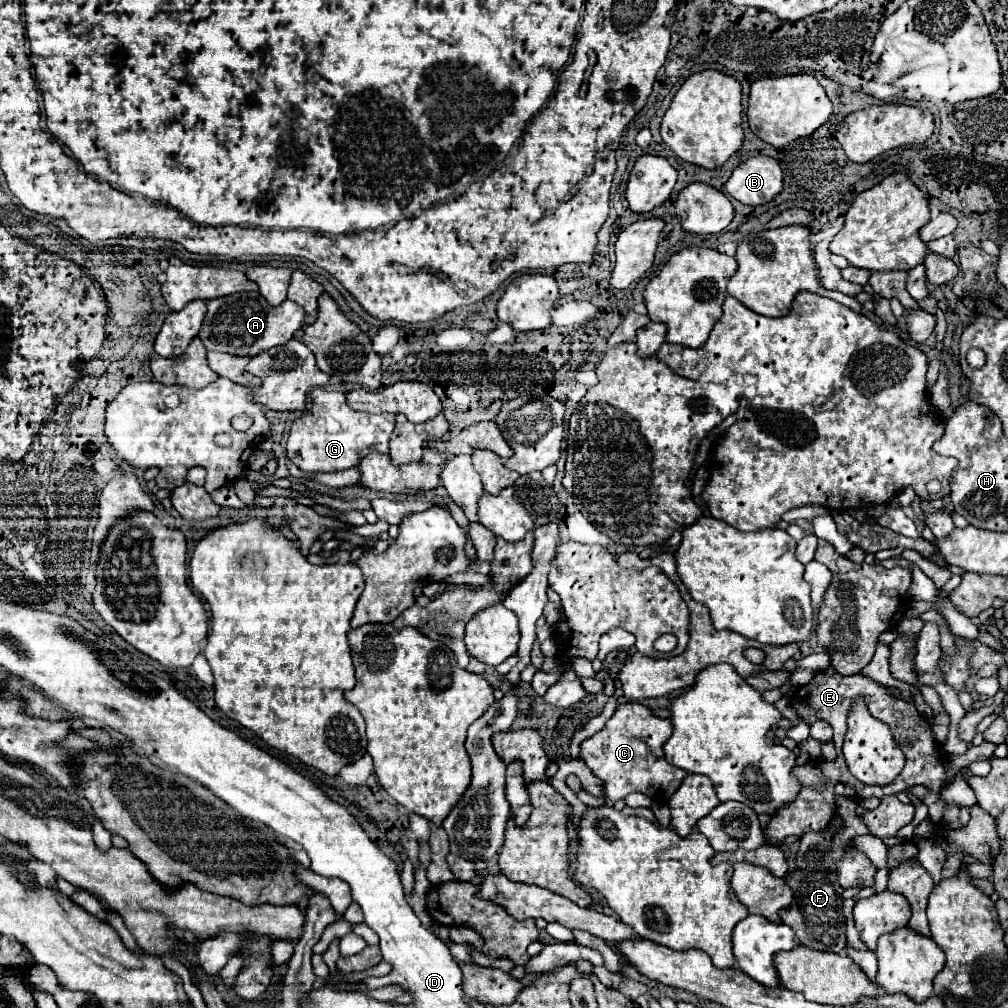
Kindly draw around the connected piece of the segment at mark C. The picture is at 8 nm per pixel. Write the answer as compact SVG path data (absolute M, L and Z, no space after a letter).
M624 702L616 708L614 716L606 722L606 726L584 740L580 745L580 758L592 770L592 774L602 782L602 792L612 802L626 798L632 792L642 792L652 800L660 800L668 804L672 794L686 778L686 770L670 766L664 758L664 742L672 734L672 722L662 720L652 714L650 708L638 702Z

